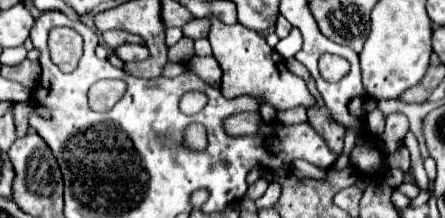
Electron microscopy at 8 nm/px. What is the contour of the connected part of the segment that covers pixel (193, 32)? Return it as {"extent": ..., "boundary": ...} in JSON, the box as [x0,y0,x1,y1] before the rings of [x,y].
{"extent":[183,18,210,39],"boundary":[[[195,18],[183,26],[183,35],[193,39],[207,38],[210,29],[209,20]]]}

